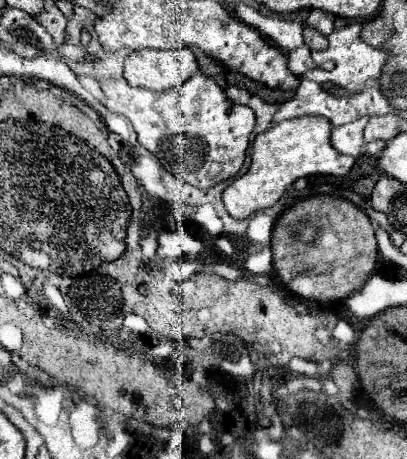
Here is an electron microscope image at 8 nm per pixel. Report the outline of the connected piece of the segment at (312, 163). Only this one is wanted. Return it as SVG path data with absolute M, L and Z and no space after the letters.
M298 116L296 120L274 124L270 130L258 134L252 142L252 164L248 172L240 178L234 178L222 194L230 216L238 220L250 218L254 212L276 204L286 188L302 176L346 176L354 164L354 158L336 152L330 144L330 134L332 124L330 120L324 120L324 116Z

